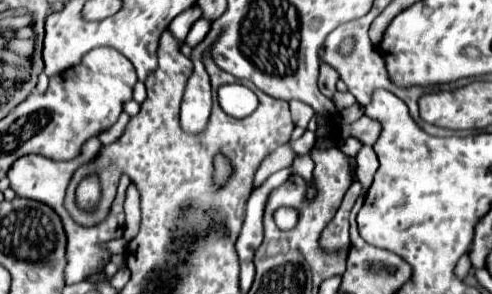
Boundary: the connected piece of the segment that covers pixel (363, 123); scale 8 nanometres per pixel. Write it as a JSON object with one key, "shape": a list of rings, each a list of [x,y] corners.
{"shape":[[[361,116],[357,122],[353,122],[351,126],[347,124],[339,124],[339,136],[341,138],[347,138],[349,136],[355,136],[357,140],[361,140],[363,144],[375,144],[379,134],[381,134],[381,122],[369,118],[369,116]]]}

